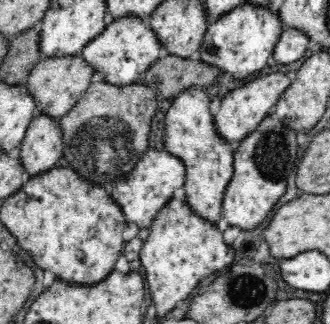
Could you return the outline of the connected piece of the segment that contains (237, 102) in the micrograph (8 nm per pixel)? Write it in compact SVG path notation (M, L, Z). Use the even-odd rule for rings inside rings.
M273 73L260 76L242 83L240 88L232 90L221 100L220 111L214 119L214 127L224 141L239 142L239 144L251 133L257 130L258 125L274 112L278 99L289 87L290 80L283 73Z

